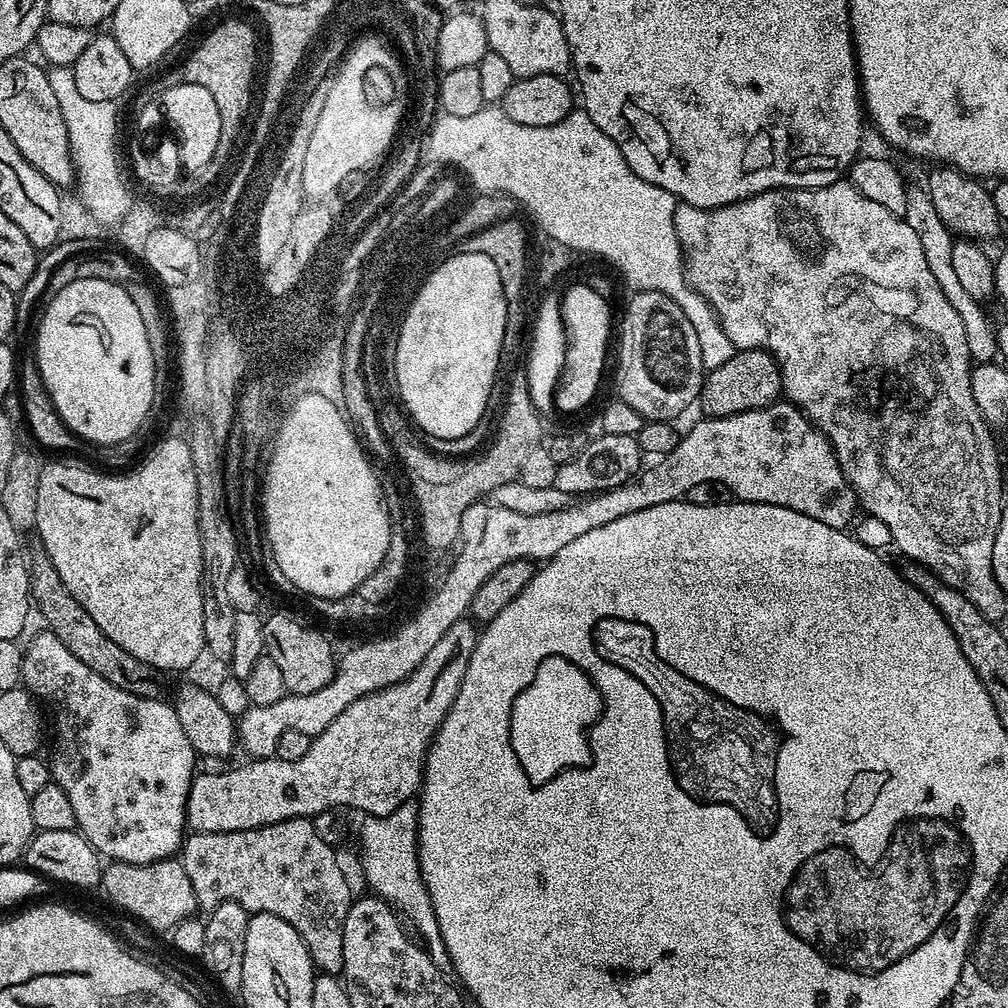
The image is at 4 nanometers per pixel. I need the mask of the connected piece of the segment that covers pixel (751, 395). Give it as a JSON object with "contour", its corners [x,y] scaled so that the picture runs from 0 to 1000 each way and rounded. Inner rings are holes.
{"contour":[[[757,345],[730,347],[715,356],[711,365],[705,366],[698,374],[698,384],[692,394],[692,402],[699,414],[727,413],[749,405],[760,405],[771,400],[775,392],[774,363],[768,354]],[[771,392],[771,393],[770,393]]]}

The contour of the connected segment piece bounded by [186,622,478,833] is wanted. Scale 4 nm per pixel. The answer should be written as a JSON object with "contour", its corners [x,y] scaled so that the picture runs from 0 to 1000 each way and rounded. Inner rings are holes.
{"contour":[[[453,617],[445,621],[402,675],[347,696],[331,712],[331,716],[319,724],[319,728],[313,730],[300,752],[292,756],[277,752],[250,752],[245,755],[247,758],[230,762],[227,766],[199,765],[191,769],[187,789],[186,820],[191,826],[239,825],[274,817],[278,813],[313,812],[319,806],[333,804],[333,801],[354,802],[360,808],[382,810],[395,804],[395,800],[406,797],[407,792],[414,789],[419,777],[425,739],[456,684],[463,659],[462,649],[468,646],[474,634],[473,620],[460,618]]]}

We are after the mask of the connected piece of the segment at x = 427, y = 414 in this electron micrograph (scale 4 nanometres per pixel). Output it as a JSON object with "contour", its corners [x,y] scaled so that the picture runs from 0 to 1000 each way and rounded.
{"contour":[[[459,248],[453,250],[454,252],[446,253],[445,262],[438,263],[437,270],[431,270],[423,279],[423,284],[419,284],[408,295],[404,303],[405,310],[400,320],[399,331],[397,331],[397,369],[391,375],[397,396],[404,401],[409,401],[409,409],[413,409],[413,417],[421,421],[421,430],[434,435],[439,435],[439,433],[451,435],[458,423],[467,422],[472,405],[480,400],[480,393],[484,393],[484,377],[488,377],[488,365],[492,365],[492,345],[496,345],[496,341],[502,335],[503,329],[500,328],[504,325],[504,313],[506,313],[502,292],[498,288],[498,276],[494,276],[494,268],[490,265],[490,260],[486,260],[482,252]]]}

